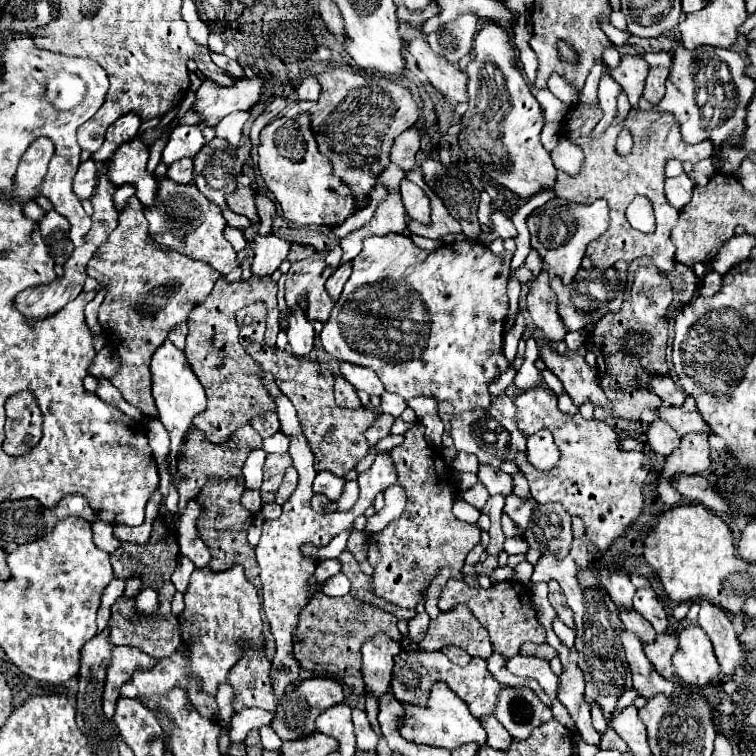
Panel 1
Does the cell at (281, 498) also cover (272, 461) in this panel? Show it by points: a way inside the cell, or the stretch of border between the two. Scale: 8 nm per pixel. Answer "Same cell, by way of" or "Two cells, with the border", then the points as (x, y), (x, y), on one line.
Two cells, with the border (275, 502), (275, 494), (276, 491), (280, 488), (280, 485), (282, 484), (285, 475), (285, 470), (288, 467), (292, 466)

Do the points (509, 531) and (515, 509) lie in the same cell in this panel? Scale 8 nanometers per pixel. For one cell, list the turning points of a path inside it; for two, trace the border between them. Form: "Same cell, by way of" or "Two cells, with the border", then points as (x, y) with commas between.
Two cells, with the border (503, 514), (506, 514), (510, 519), (512, 519), (512, 521), (514, 521), (514, 523), (516, 523), (516, 525), (519, 525), (522, 529), (526, 530)

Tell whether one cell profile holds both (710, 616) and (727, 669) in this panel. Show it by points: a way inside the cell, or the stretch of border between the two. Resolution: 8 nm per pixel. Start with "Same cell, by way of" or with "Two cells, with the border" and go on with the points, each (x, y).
Same cell, by way of (726, 642)

